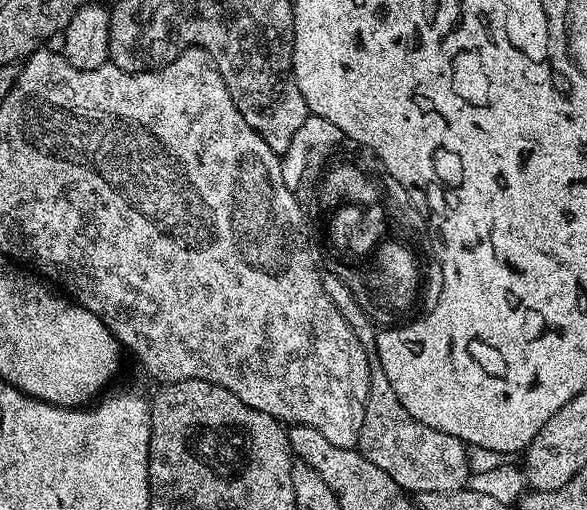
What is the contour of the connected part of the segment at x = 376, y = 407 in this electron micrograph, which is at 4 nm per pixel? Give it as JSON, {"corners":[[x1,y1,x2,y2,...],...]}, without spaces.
{"corners":[[375,348,367,350,367,361,371,367,371,385,365,402,365,422,361,422,358,451,369,458,373,466,381,466,381,470,385,470,385,474,389,474,389,478,393,478,393,482,408,494,429,490,448,492,464,487,471,476,468,445,453,438,453,434,445,434,441,430,433,430,433,426,425,426,425,422,417,422,417,418,401,406,401,398,397,398,393,386,389,386,389,378,385,378,385,370]]}

